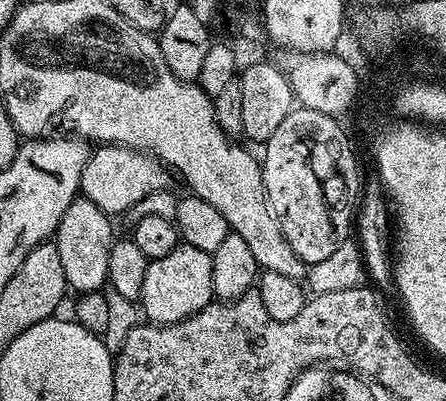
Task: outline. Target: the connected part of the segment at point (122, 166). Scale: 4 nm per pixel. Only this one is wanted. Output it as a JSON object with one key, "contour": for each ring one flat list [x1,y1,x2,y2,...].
{"contour":[[100,144,99,149,90,154,83,168,79,188,82,196,88,197,101,211,108,215,126,214,145,195,153,195,157,191,170,186,172,174,166,165,142,149,132,149,130,145]]}

